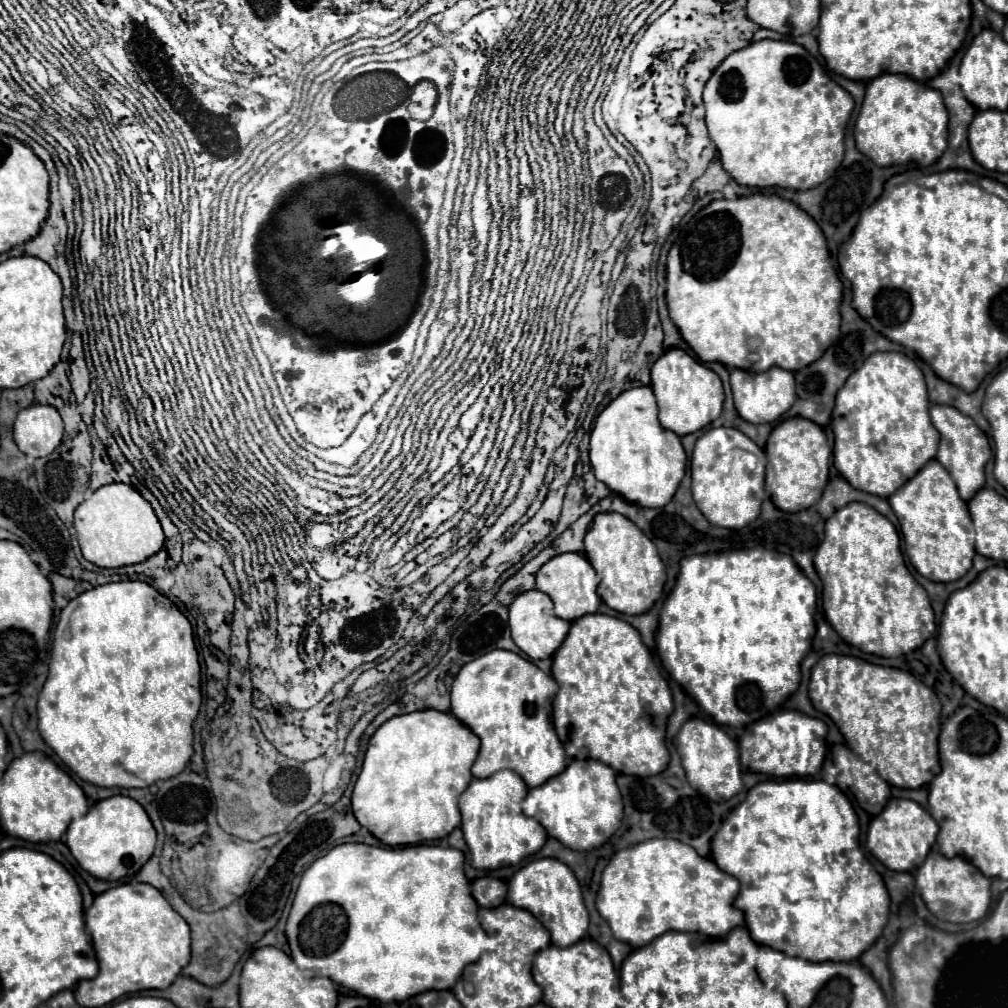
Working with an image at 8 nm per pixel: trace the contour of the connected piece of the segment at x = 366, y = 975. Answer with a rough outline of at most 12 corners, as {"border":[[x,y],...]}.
{"border":[[344,843],[302,875],[294,963],[382,1003],[518,939],[464,853]]}

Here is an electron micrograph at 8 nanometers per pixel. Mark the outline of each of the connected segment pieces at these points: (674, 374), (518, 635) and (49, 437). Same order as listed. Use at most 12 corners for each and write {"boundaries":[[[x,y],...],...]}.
{"boundaries":[[[682,349],[654,363],[660,425],[678,437],[722,411],[720,377]],[[526,591],[510,605],[514,643],[548,659],[570,623],[554,615],[550,597]],[[34,403],[14,421],[28,457],[46,457],[62,441],[60,413]]]}

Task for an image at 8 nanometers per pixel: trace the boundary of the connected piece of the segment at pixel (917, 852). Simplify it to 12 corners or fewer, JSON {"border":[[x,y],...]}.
{"border":[[890,799],[866,845],[888,869],[914,873],[938,833],[916,801]]}

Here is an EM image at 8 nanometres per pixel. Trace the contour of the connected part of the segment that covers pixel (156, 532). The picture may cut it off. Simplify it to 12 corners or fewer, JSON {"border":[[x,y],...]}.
{"border":[[130,485],[90,493],[74,513],[86,561],[144,563],[164,545]]}

